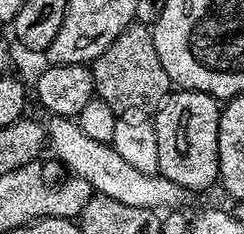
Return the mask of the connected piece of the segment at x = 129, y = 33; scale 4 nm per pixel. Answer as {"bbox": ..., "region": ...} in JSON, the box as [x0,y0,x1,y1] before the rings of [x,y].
{"bbox":[90,24,173,115],"region":[[[139,24],[127,26],[118,40],[114,40],[114,44],[110,44],[110,48],[106,48],[106,52],[91,63],[90,69],[95,97],[116,110],[117,115],[128,110],[155,111],[173,89],[171,80],[166,76],[166,68],[162,68],[162,60],[158,60],[151,29]]]}

